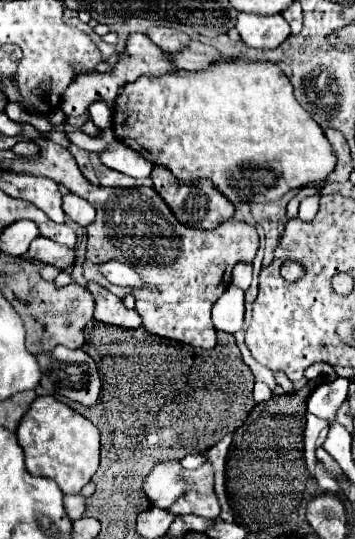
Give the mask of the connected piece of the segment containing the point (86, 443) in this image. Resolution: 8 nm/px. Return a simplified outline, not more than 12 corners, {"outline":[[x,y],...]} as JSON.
{"outline":[[37,397],[17,429],[31,475],[79,493],[99,467],[97,427]]}

